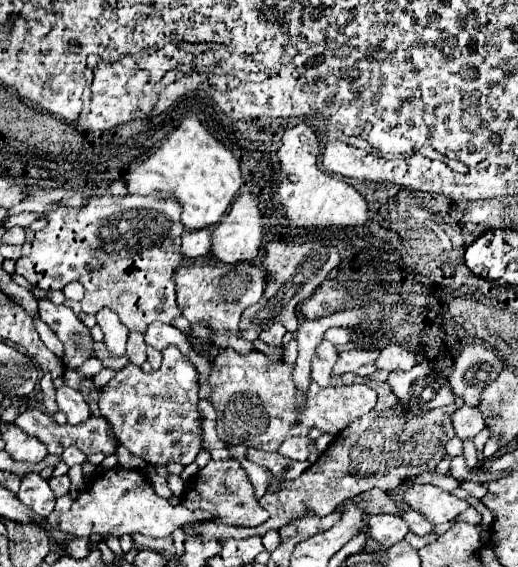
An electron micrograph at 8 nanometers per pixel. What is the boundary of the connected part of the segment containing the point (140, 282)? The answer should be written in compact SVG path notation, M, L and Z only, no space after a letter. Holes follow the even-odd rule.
M156 194L150 196L102 196L88 198L80 210L56 208L48 214L48 224L36 232L32 250L28 258L20 258L16 262L16 272L24 276L32 286L44 290L62 290L70 282L80 282L84 286L82 312L96 314L102 308L110 308L118 314L118 320L128 328L128 332L146 334L146 328L152 322L168 322L170 316L174 320L180 316L180 308L176 306L176 294L172 288L174 270L180 264L186 264L180 254L180 236L184 226L180 222L182 208L174 200L160 200ZM92 258L98 258L100 268L88 270Z

